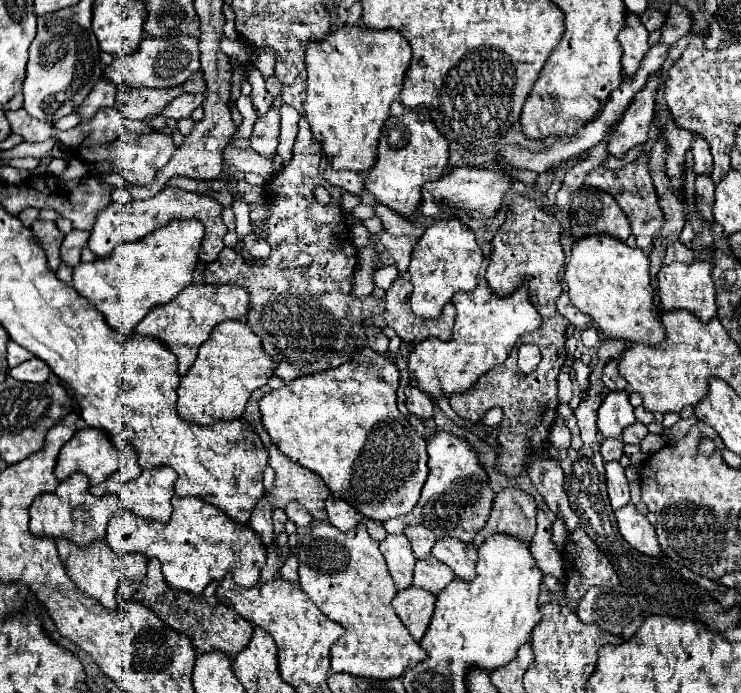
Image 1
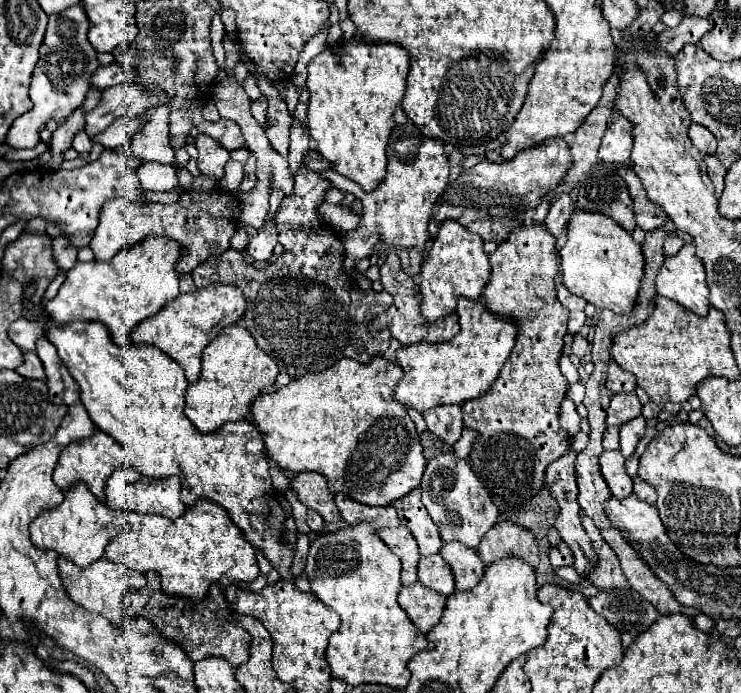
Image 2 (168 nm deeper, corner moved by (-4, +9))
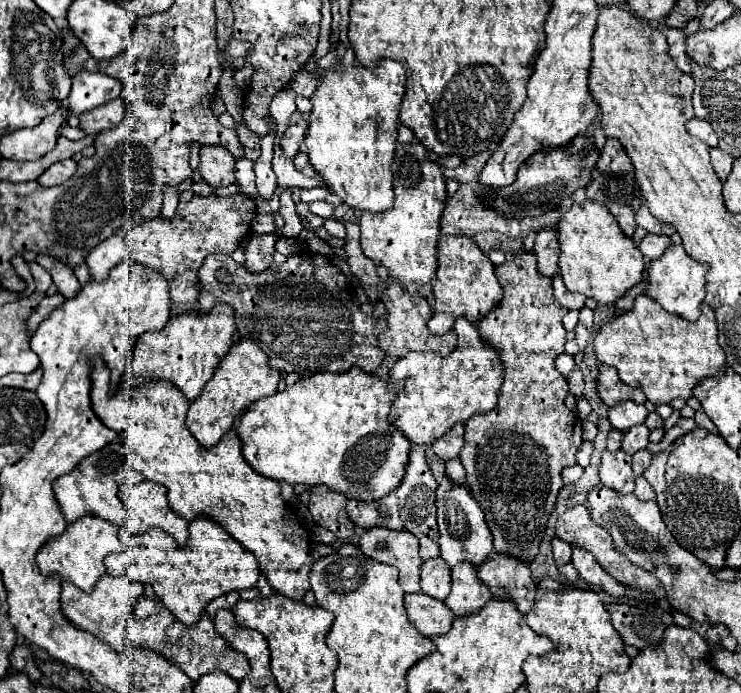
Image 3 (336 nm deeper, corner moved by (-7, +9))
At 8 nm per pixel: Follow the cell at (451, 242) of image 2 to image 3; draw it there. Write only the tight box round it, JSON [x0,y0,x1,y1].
[428,235,502,335]

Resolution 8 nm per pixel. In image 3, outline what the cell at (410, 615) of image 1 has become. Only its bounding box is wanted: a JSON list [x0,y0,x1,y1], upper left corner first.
[404,593,454,637]

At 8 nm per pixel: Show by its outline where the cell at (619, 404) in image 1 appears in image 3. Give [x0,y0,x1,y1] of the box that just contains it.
[608,401,648,431]

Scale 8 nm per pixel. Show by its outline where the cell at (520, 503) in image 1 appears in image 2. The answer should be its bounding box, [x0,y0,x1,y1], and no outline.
[477,521,539,569]

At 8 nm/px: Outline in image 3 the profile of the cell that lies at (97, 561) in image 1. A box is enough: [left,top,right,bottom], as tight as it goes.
[62,573,144,651]

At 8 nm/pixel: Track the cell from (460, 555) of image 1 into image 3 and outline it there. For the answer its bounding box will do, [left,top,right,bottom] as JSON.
[444,561,490,617]

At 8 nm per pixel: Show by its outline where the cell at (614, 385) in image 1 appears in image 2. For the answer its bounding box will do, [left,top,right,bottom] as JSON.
[607,361,637,393]

